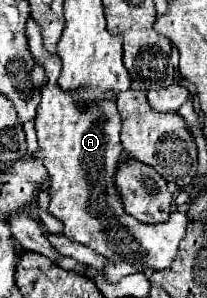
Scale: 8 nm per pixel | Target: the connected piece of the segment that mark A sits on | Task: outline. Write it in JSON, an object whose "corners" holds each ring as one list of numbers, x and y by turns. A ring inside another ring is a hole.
{"corners":[[31,16,27,18,25,34,33,60,41,62,47,76,45,84,41,86,41,104,35,116,35,130,43,164,51,176,49,212,63,222,63,234,69,240,81,242,109,258,109,264,103,270,109,282,119,282,123,276,143,272,145,268,167,268,177,256,179,242,185,238,187,216,171,214,163,224,143,224,117,204,121,200,113,186,113,174,123,146,119,140,121,118,115,106,115,94,105,94,105,98,81,106,73,90,67,92,59,86,61,58,45,50,41,26],[125,238,131,238,135,248,127,248]]}

